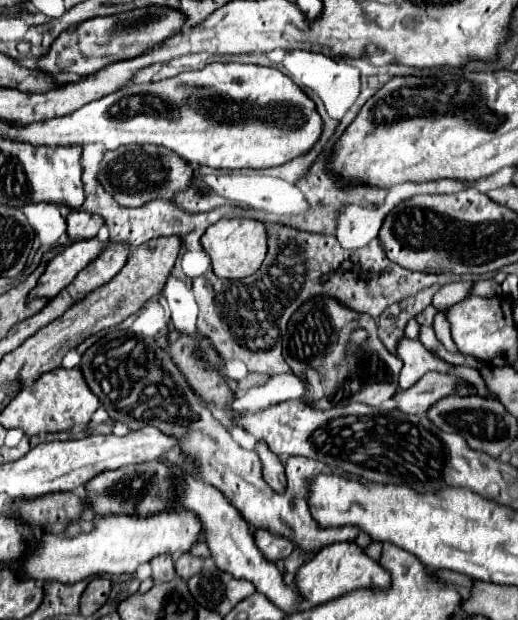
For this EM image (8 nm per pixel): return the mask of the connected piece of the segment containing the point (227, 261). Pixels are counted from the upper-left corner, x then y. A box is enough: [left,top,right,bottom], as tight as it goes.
[201,217,267,279]

